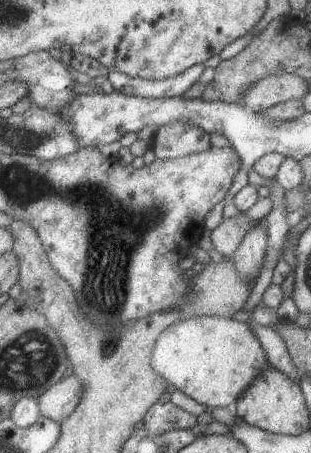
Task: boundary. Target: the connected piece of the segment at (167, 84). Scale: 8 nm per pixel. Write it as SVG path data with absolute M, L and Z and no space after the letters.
M197 64L175 77L162 80L144 80L136 78L131 82L134 94L141 97L168 98L183 96L201 79L206 64Z

